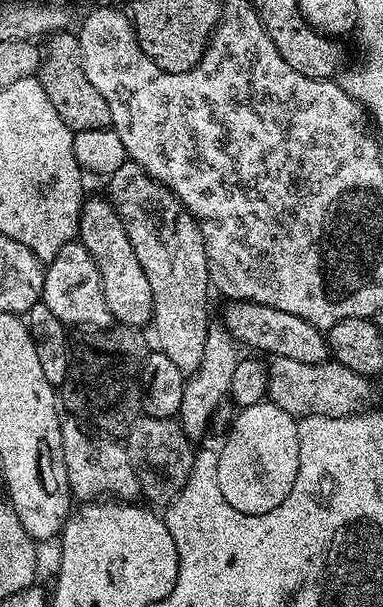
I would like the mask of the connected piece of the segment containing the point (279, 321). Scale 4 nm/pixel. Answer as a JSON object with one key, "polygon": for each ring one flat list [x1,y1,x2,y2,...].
{"polygon":[[230,300,229,305,225,309,225,318,223,324,225,330,232,334,242,346,245,345,246,350,256,351,258,354,266,355,270,358,286,357,287,359,296,359,299,363,323,363,330,360,329,343,326,334,314,327,311,323,307,323,307,319,299,319,299,315,291,315,287,311,279,311,279,307,267,307,263,303,255,303,254,301,235,301]]}

